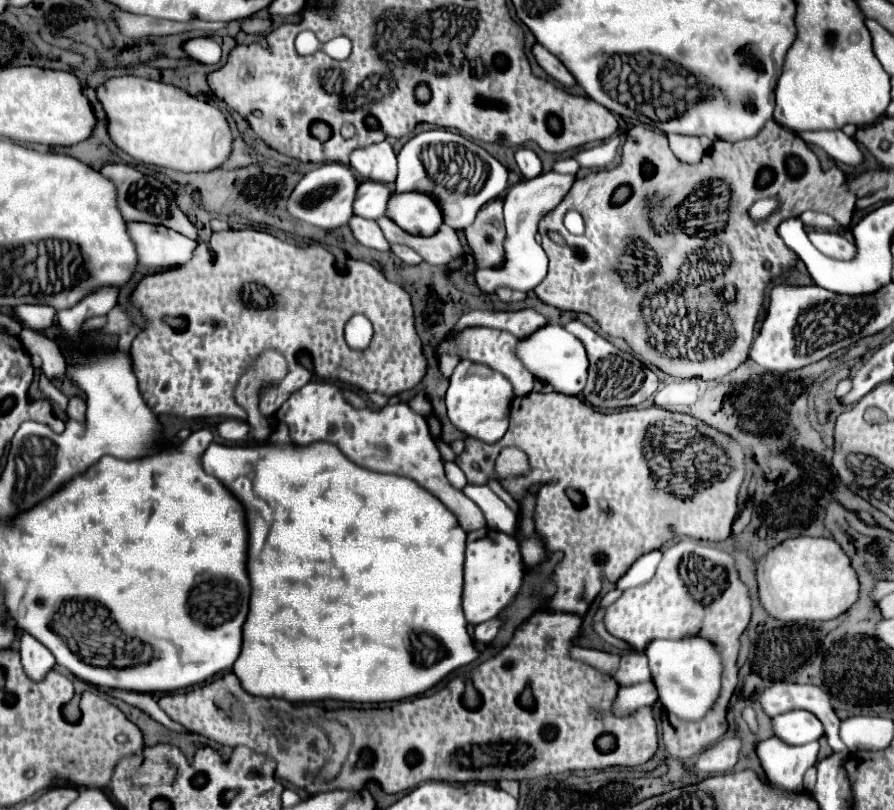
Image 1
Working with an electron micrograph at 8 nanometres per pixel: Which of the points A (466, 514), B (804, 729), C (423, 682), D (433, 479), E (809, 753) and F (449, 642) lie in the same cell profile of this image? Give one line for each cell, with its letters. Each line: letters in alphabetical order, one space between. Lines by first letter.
A D
B
C F
E

